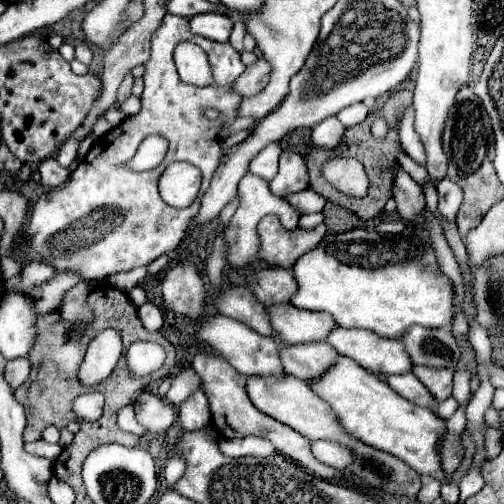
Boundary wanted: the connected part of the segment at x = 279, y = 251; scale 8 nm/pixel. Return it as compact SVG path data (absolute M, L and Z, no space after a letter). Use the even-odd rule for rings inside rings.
M262 220L258 224L258 260L280 266L292 268L292 264L308 250L312 250L326 234L326 224L318 224L310 230L286 230L280 226L278 220Z

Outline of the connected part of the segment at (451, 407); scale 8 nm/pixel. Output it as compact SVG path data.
M448 398L448 400L444 400L444 402L438 402L438 406L434 408L434 412L442 418L442 420L448 420L454 412L456 412L456 408L458 408L458 402L456 402L456 398Z

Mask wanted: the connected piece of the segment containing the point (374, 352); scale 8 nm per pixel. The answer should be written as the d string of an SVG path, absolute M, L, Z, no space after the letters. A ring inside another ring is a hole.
M338 326L328 334L326 342L340 356L356 360L356 364L374 374L404 374L412 368L400 340L382 338L370 330L346 330Z

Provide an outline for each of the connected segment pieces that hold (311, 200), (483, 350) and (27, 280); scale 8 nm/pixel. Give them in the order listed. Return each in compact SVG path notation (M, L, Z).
M306 188L296 194L288 194L288 196L284 196L284 200L288 200L288 204L292 204L294 208L298 208L302 212L320 212L326 204L326 198L316 194L312 188Z
M472 320L472 322L470 322L468 340L470 340L472 348L476 350L476 356L480 356L480 360L478 360L478 362L488 362L488 360L490 360L490 354L492 354L490 338L488 338L486 330L484 330L476 320Z
M30 262L24 266L22 270L22 282L20 286L16 288L16 292L24 292L32 286L40 286L42 282L50 280L54 274L54 268L50 264L36 264L36 262Z

